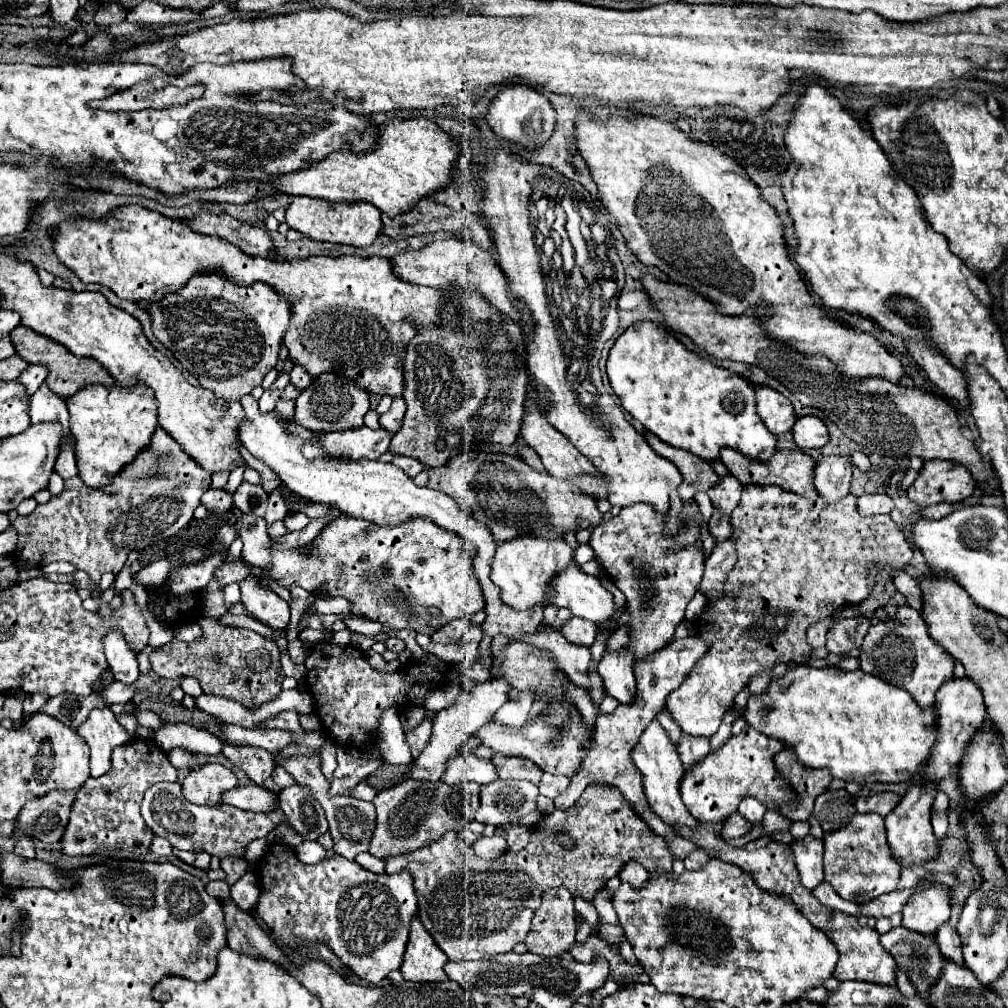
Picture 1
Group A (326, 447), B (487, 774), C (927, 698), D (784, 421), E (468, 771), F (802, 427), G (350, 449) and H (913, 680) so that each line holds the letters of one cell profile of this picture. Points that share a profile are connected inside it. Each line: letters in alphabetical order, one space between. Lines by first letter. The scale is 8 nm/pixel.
A G
B E
C H
D
F

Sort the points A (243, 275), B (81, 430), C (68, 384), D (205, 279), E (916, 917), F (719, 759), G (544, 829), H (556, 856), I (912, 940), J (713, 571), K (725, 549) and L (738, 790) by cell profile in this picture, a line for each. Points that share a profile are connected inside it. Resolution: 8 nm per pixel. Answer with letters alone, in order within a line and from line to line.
A
B
C
D
E
F L
G H
I
J K

